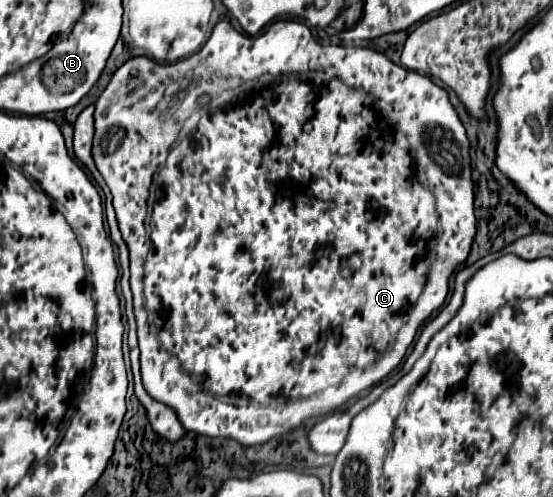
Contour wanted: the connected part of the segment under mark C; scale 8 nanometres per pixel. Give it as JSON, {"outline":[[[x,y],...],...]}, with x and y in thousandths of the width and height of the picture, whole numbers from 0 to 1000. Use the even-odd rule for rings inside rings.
{"outline":[[[505,40],[486,48],[465,72],[443,72],[429,64],[414,44],[396,44],[385,56],[374,89],[360,105],[327,125],[284,129],[262,113],[230,121],[219,137],[212,137],[201,165],[193,169],[193,177],[172,209],[168,318],[175,342],[183,346],[186,362],[193,366],[204,390],[204,419],[212,427],[215,463],[233,503],[235,579],[248,650],[253,744],[262,785],[280,805],[306,813],[320,829],[324,849],[335,865],[371,873],[382,881],[421,881],[439,897],[476,893],[497,877],[508,877],[537,861],[548,845],[591,833],[613,821],[617,809],[627,809],[635,797],[649,793],[653,785],[689,769],[729,724],[761,648],[769,648],[787,624],[794,624],[794,616],[801,616],[812,592],[812,555],[830,539],[830,531],[841,527],[852,503],[852,487],[859,479],[859,390],[852,366],[848,282],[823,217],[808,197],[808,185],[783,169],[772,153],[732,141],[703,125],[693,109],[678,101],[646,93],[577,89],[548,44]],[[483,149],[486,161],[472,169],[468,185],[458,185],[458,161],[468,161]],[[356,215],[360,223],[365,217],[400,221],[374,225],[353,252],[347,247],[347,229]],[[407,221],[418,221],[418,237],[425,237],[421,249],[414,249],[418,258],[407,254]],[[338,249],[354,258],[347,268],[347,280],[358,290],[345,290],[345,302],[324,322],[316,350],[298,350],[295,334],[306,314],[306,302]],[[389,270],[407,270],[407,310],[389,310],[382,302]],[[280,346],[280,406],[269,443],[277,459],[266,463],[266,394]],[[787,467],[794,467],[794,483],[787,491],[790,519],[783,531],[776,531],[772,551],[769,483],[776,495],[776,483]],[[740,644],[743,668],[736,676],[736,688],[722,692],[722,664]]]}

